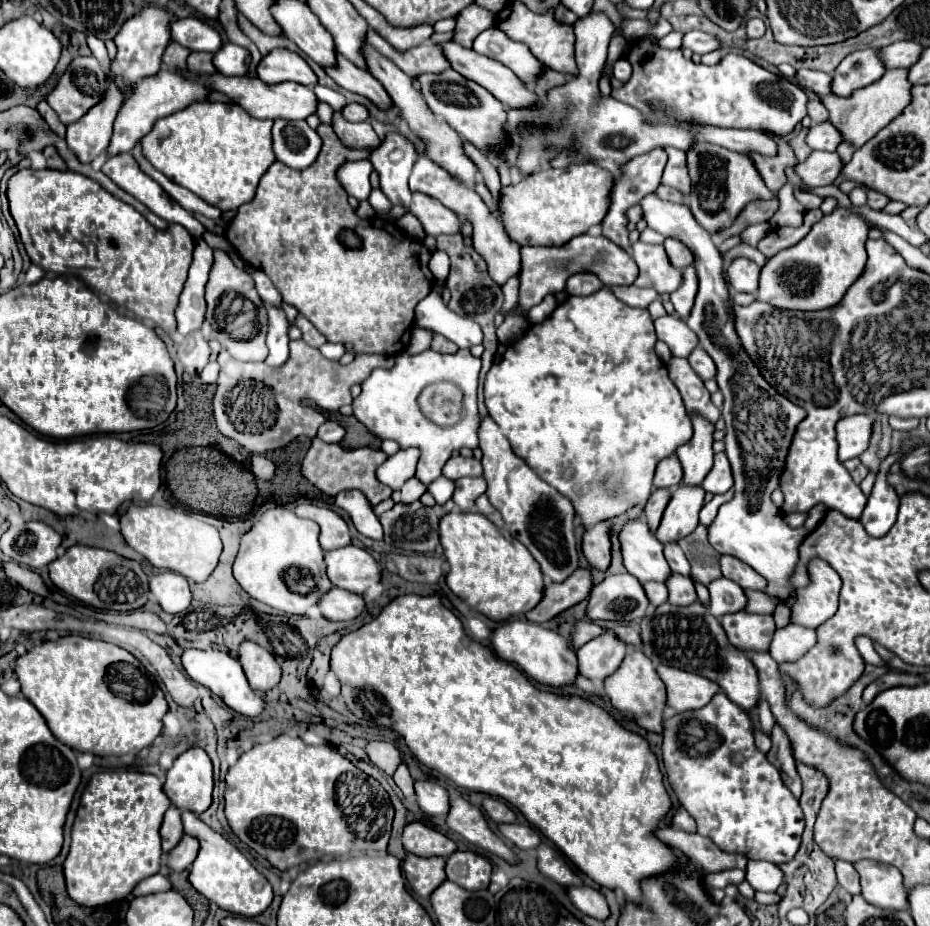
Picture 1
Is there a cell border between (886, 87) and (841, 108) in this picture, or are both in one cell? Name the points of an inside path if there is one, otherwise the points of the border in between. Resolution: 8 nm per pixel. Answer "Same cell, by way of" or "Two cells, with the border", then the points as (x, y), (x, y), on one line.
Same cell, by way of (863, 101)

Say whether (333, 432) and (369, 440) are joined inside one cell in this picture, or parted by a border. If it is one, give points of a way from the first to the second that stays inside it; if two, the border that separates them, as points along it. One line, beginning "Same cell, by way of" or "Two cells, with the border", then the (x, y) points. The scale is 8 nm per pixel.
Two cells, with the border (335, 418), (346, 430), (346, 434), (339, 444)

